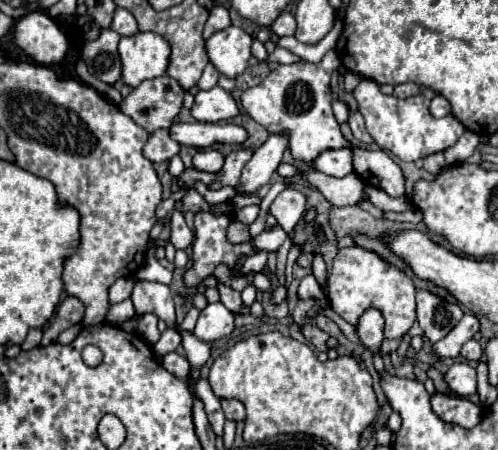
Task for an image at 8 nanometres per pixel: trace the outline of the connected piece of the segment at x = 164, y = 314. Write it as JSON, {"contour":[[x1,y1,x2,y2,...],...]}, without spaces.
{"contour":[[138,281,132,291,132,303,138,315,156,313,160,319,166,321,168,327,176,327,174,299,168,285,152,283,152,281]]}

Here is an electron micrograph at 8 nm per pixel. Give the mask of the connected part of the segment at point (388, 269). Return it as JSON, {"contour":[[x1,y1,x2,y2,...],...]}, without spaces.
{"contour":[[360,245,340,249,328,275,328,301,332,309,354,327,358,325,358,319,364,315,364,311,378,309,386,319,386,339,400,339,414,325,416,321,414,293,416,287,402,269]]}

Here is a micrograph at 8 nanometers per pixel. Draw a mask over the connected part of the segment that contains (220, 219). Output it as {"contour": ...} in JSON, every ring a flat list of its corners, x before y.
{"contour":[[198,211,194,213,194,227,196,227,196,233,194,233,194,245,192,245,192,265,186,269,184,273,184,285,188,289,194,289,198,287,206,277,214,275,214,269,224,263,228,267,234,267,238,263,240,257,250,257,250,255,256,255,256,249,250,241,246,243,230,243,226,233,228,233,228,225,232,221,232,215,230,213,222,213,222,215,214,215,212,211]]}

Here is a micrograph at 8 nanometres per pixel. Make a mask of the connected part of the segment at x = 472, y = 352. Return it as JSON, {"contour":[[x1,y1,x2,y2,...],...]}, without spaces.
{"contour":[[470,339,470,341,464,343,460,355,466,357,466,359,470,359,470,361,478,361,482,357,482,347,480,347,480,343,476,339]]}

